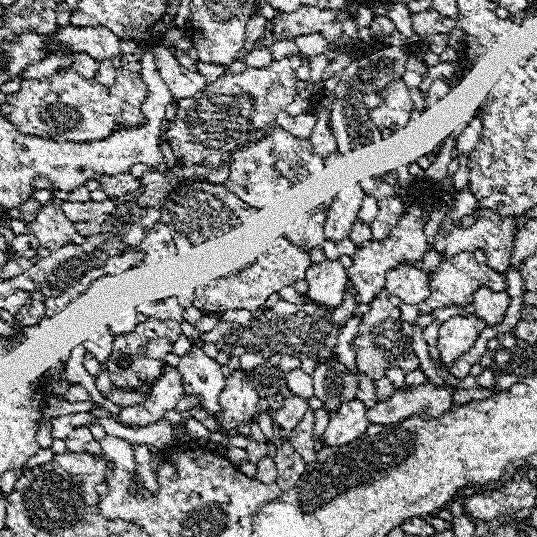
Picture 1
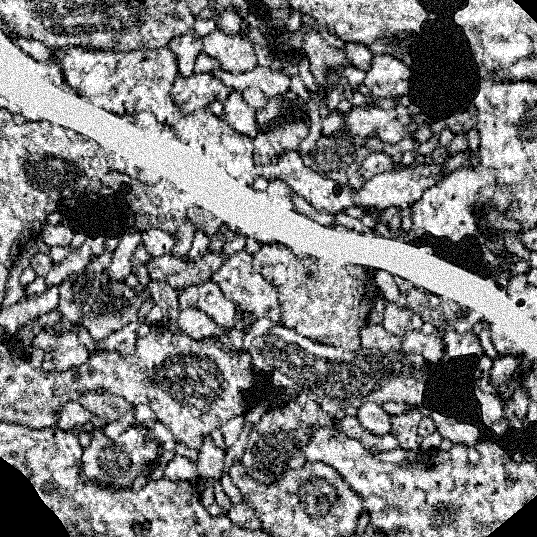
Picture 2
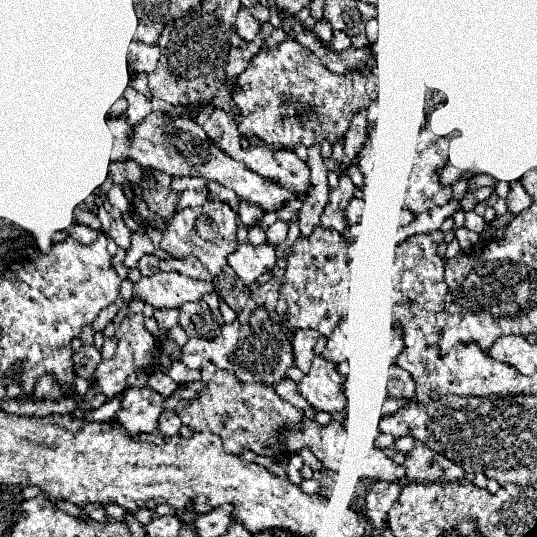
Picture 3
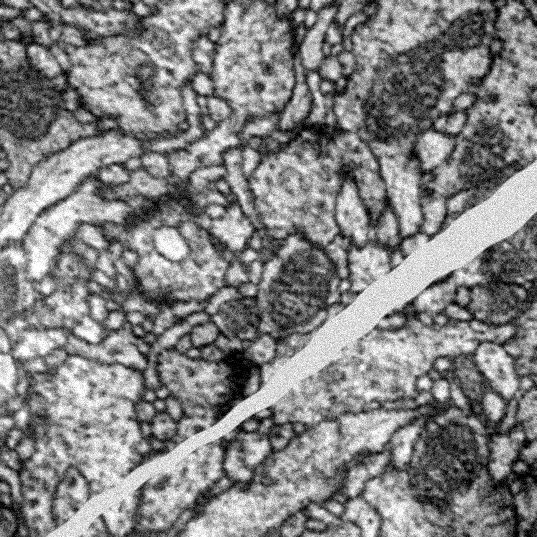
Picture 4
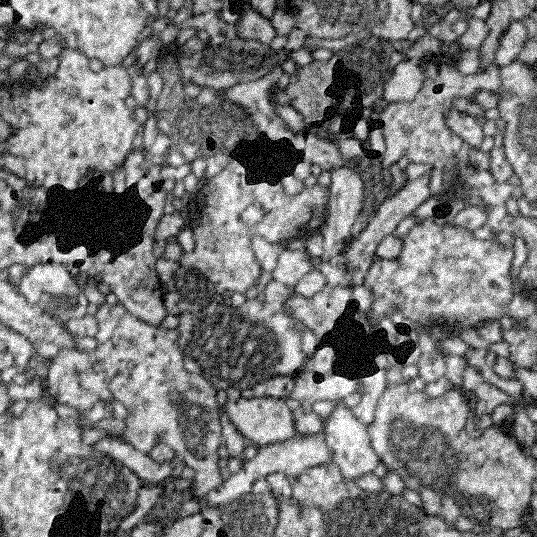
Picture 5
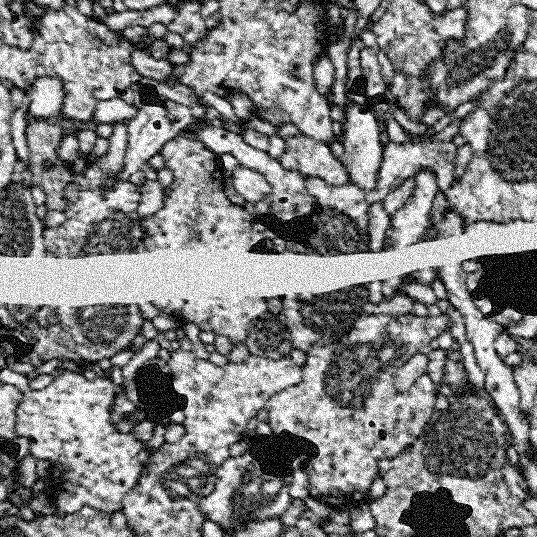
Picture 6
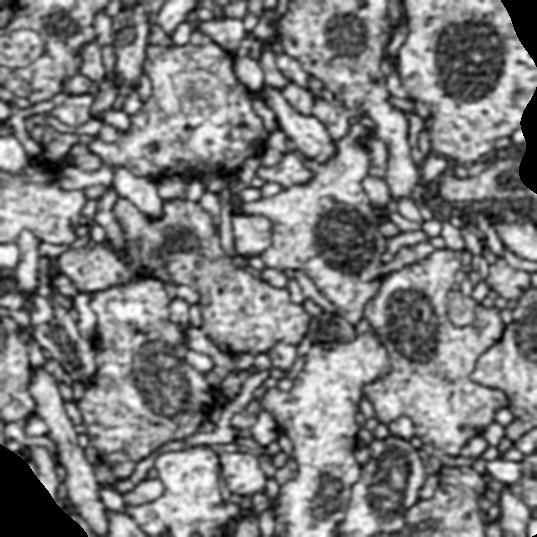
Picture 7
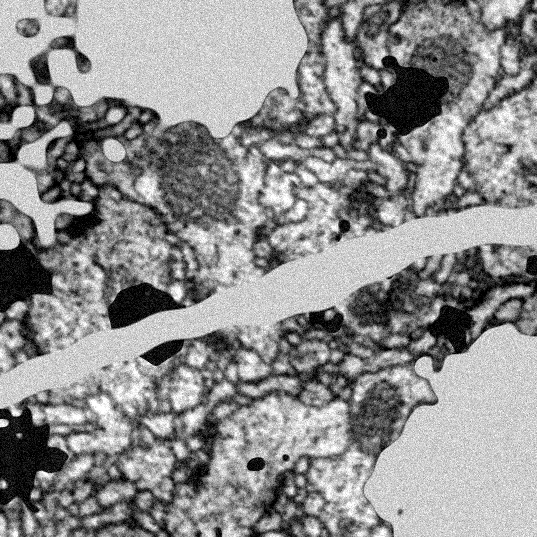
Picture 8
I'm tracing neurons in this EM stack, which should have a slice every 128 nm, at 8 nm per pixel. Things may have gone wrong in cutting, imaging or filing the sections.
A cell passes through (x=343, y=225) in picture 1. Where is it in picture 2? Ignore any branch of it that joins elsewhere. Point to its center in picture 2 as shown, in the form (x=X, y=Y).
(x=168, y=268)

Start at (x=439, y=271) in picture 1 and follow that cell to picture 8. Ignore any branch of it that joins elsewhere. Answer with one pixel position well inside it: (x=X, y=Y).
(x=342, y=79)

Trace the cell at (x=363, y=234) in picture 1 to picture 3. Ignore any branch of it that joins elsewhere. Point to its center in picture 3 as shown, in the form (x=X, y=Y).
(x=315, y=203)

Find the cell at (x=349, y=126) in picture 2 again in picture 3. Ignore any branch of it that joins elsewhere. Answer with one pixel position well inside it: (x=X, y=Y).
(x=261, y=350)

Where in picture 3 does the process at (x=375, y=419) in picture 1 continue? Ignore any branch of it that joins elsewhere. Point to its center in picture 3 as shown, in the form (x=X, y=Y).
(x=169, y=424)

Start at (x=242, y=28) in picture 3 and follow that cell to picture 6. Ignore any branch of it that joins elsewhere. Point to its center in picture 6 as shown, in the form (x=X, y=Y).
(x=47, y=95)

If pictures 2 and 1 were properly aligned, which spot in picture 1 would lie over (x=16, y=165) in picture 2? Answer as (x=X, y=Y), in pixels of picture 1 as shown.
(x=536, y=113)

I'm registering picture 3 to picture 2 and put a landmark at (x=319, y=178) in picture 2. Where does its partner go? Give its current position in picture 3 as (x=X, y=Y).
(x=205, y=301)

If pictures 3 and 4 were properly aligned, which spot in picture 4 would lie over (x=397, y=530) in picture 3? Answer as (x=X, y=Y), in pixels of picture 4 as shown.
(x=520, y=374)

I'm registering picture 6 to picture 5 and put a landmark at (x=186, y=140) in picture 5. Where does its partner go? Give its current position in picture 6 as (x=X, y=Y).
(x=117, y=333)

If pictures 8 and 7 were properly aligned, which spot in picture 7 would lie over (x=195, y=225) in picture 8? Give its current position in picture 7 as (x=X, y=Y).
(x=185, y=284)

